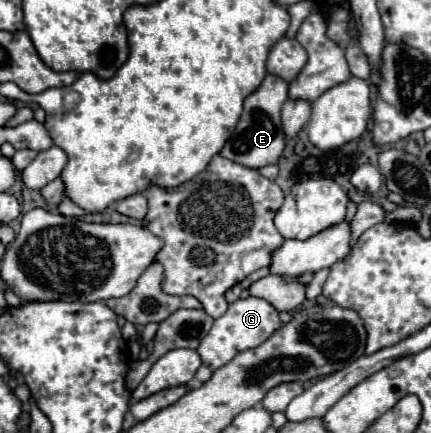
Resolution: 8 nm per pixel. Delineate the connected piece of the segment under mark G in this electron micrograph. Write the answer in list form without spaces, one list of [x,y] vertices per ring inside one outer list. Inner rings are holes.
[[[247,297],[247,299],[237,299],[235,303],[229,305],[229,309],[219,317],[215,319],[213,323],[213,329],[207,333],[207,337],[201,341],[197,353],[201,355],[203,363],[201,367],[197,369],[195,373],[195,379],[199,383],[205,383],[211,379],[211,375],[223,367],[225,363],[229,363],[239,351],[245,351],[245,349],[253,349],[257,345],[261,345],[263,341],[267,341],[279,327],[281,327],[281,319],[279,319],[279,313],[277,309],[265,301],[265,299],[259,299],[259,297]]]

